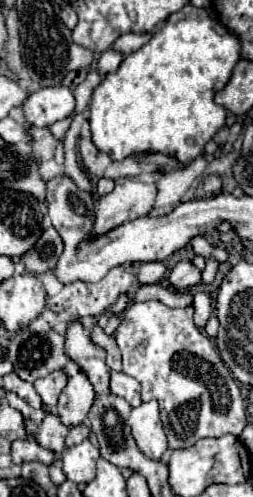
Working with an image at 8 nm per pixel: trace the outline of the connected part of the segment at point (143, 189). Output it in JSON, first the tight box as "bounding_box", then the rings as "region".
{"bounding_box":[93,181,157,235],"region":[[[121,181],[115,185],[115,189],[97,201],[95,211],[95,225],[93,233],[101,235],[109,229],[143,217],[153,209],[157,197],[157,187],[153,183],[141,183],[141,181]]]}

